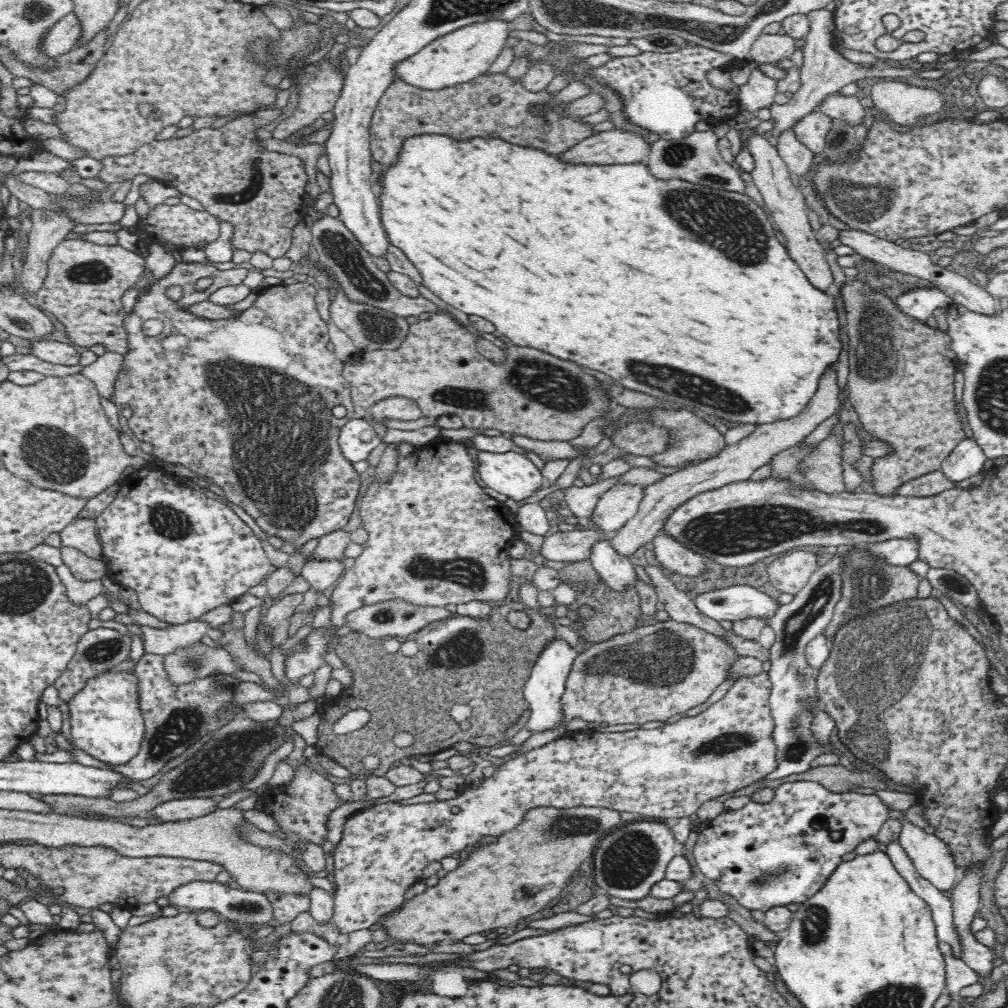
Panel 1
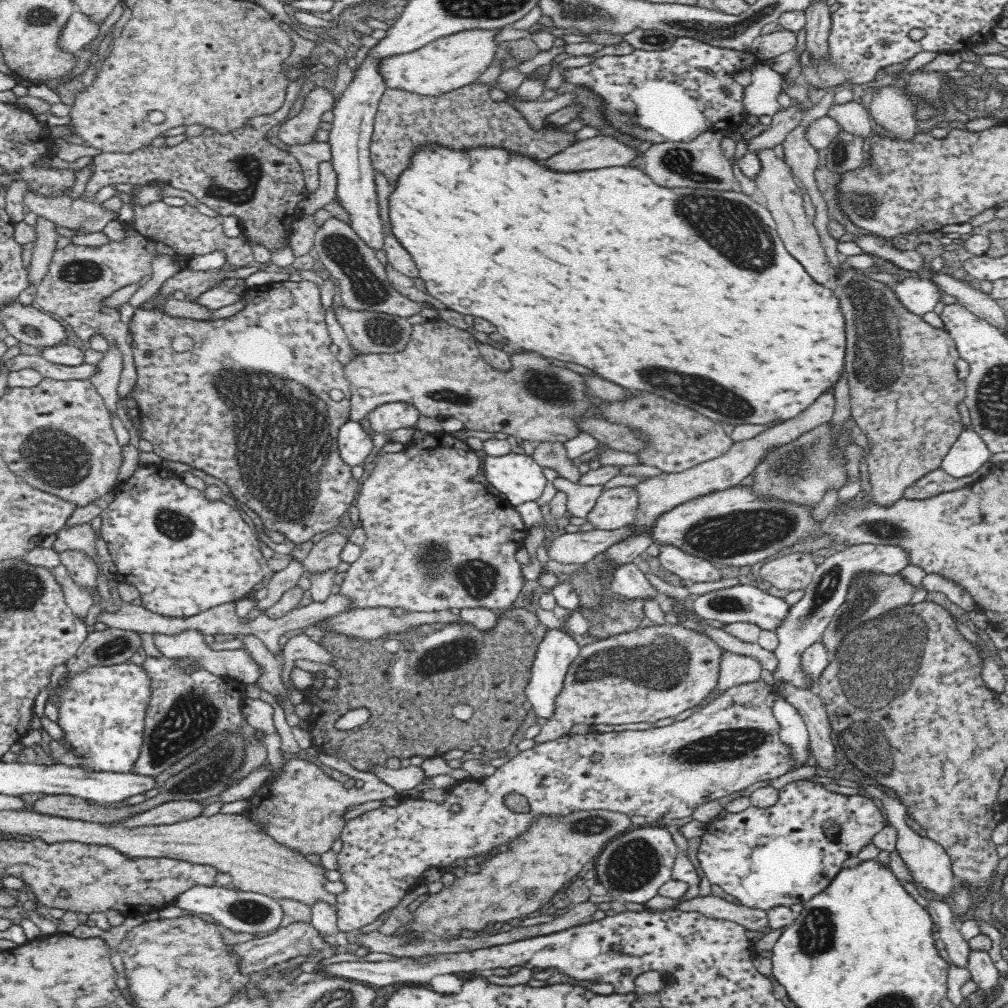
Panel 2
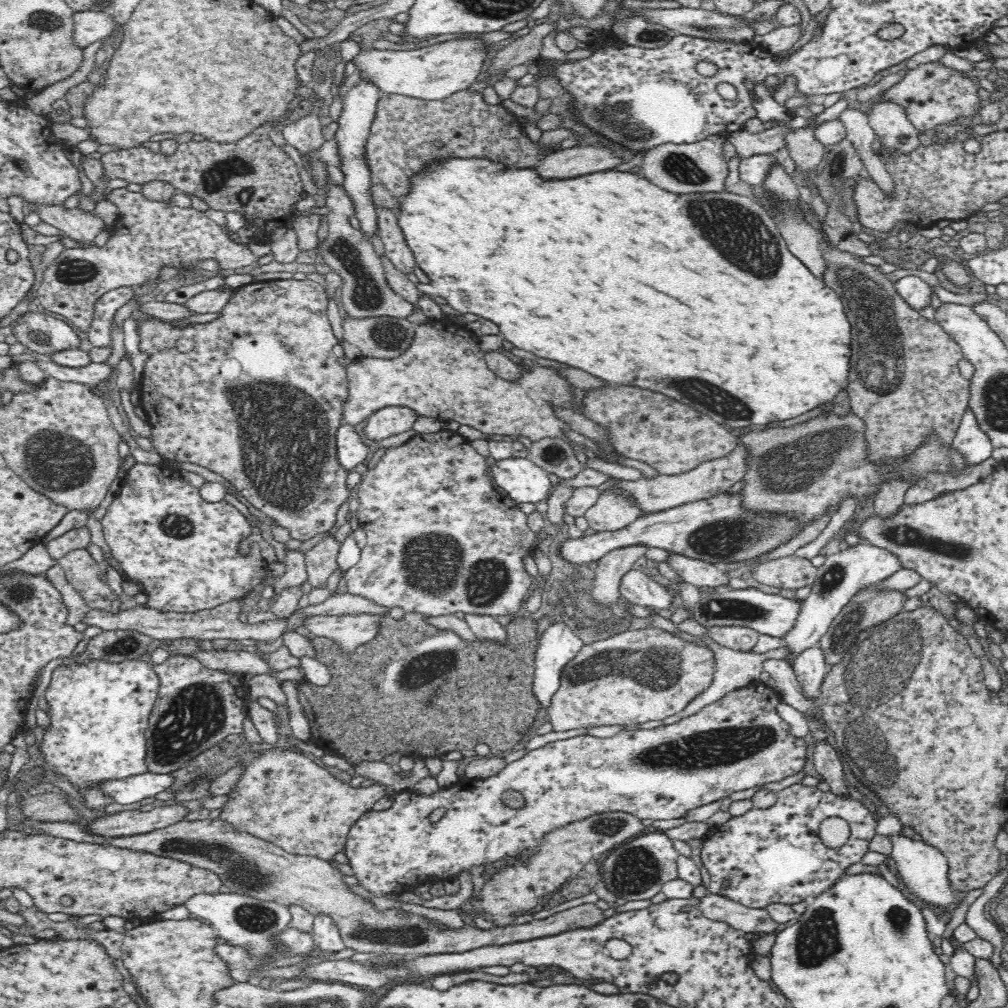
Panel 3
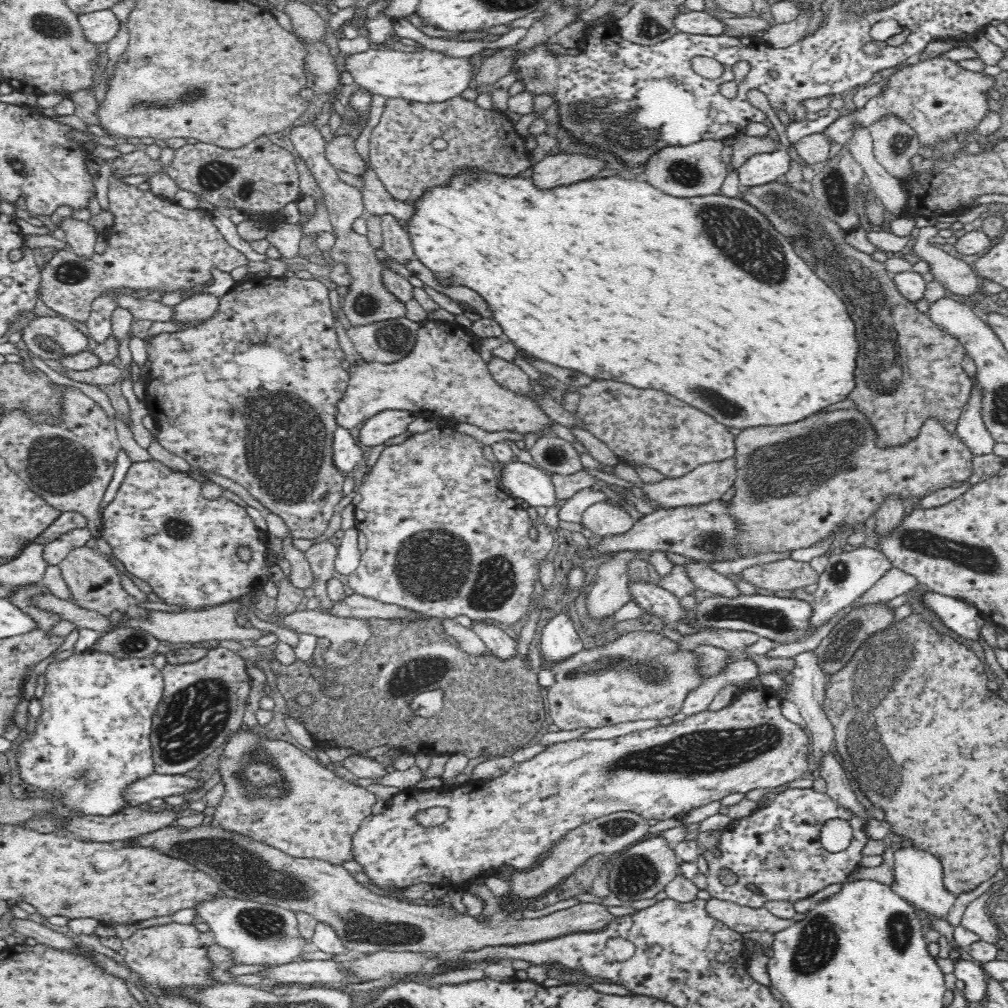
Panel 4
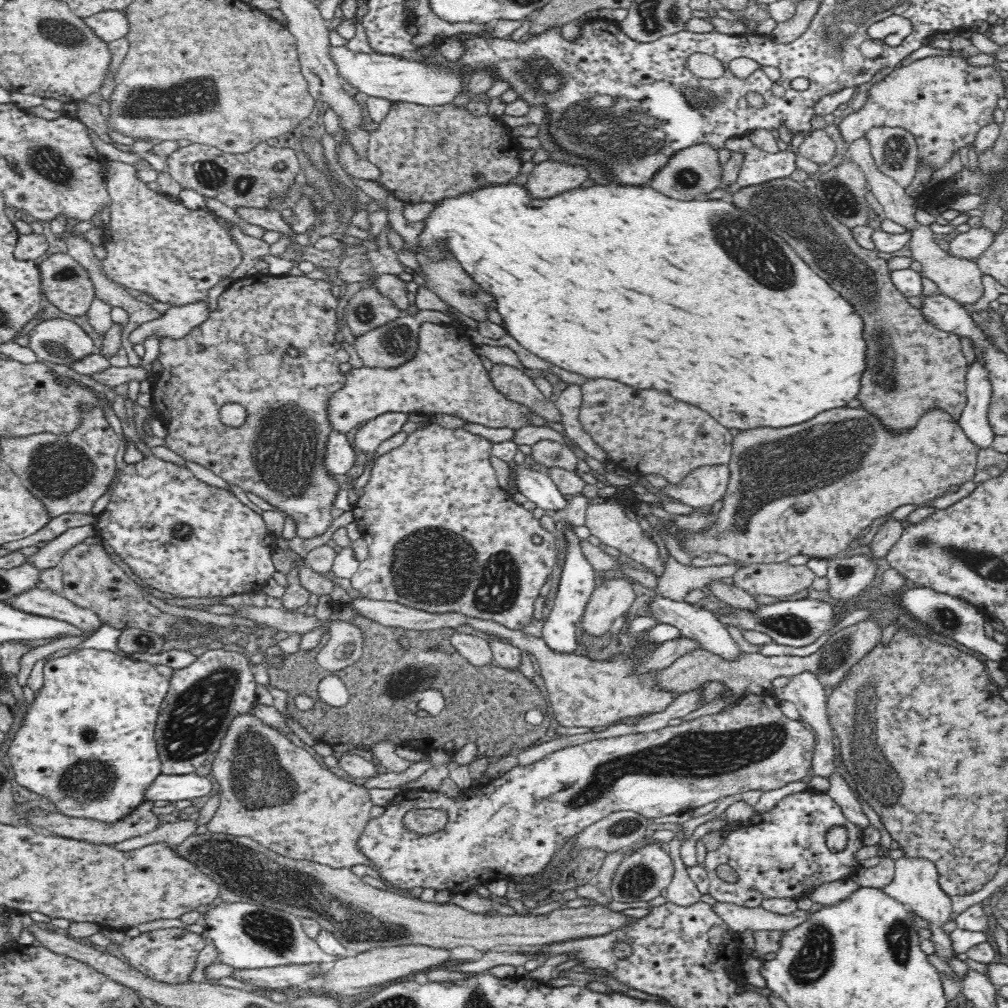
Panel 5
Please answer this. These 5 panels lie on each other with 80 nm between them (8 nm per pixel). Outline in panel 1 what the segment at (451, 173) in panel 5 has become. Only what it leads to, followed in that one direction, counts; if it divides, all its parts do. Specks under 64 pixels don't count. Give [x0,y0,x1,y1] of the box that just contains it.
[368,71,600,166]

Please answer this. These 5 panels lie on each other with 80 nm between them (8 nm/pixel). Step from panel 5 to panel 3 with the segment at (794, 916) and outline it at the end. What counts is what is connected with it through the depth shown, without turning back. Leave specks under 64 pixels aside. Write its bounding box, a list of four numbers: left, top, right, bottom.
[684,893,779,936]

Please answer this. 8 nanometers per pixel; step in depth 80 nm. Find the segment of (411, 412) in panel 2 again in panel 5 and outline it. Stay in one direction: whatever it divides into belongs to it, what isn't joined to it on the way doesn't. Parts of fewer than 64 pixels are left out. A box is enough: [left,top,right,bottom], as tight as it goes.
[353,412,409,453]

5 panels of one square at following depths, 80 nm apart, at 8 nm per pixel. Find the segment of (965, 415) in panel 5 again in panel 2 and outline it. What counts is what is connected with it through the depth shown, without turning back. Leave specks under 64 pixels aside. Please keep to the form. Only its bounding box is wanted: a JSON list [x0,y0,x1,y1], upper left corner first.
[941,427,991,478]

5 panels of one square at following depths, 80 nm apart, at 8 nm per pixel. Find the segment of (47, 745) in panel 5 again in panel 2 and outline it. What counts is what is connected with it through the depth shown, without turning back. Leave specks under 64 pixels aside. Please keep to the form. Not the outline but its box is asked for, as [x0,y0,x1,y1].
[46,664,150,773]

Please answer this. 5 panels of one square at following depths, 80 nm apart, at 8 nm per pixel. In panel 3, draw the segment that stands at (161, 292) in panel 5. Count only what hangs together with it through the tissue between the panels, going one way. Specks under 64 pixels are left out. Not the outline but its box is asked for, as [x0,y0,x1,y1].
[37,187,258,334]

